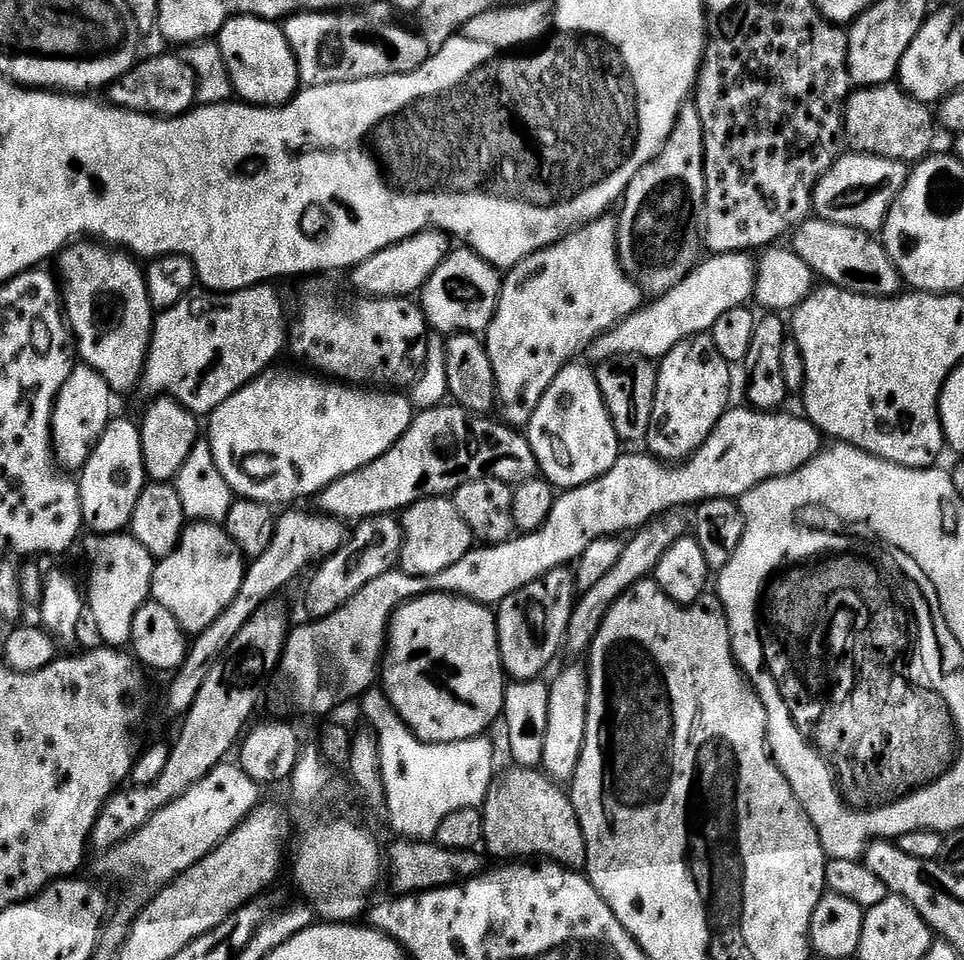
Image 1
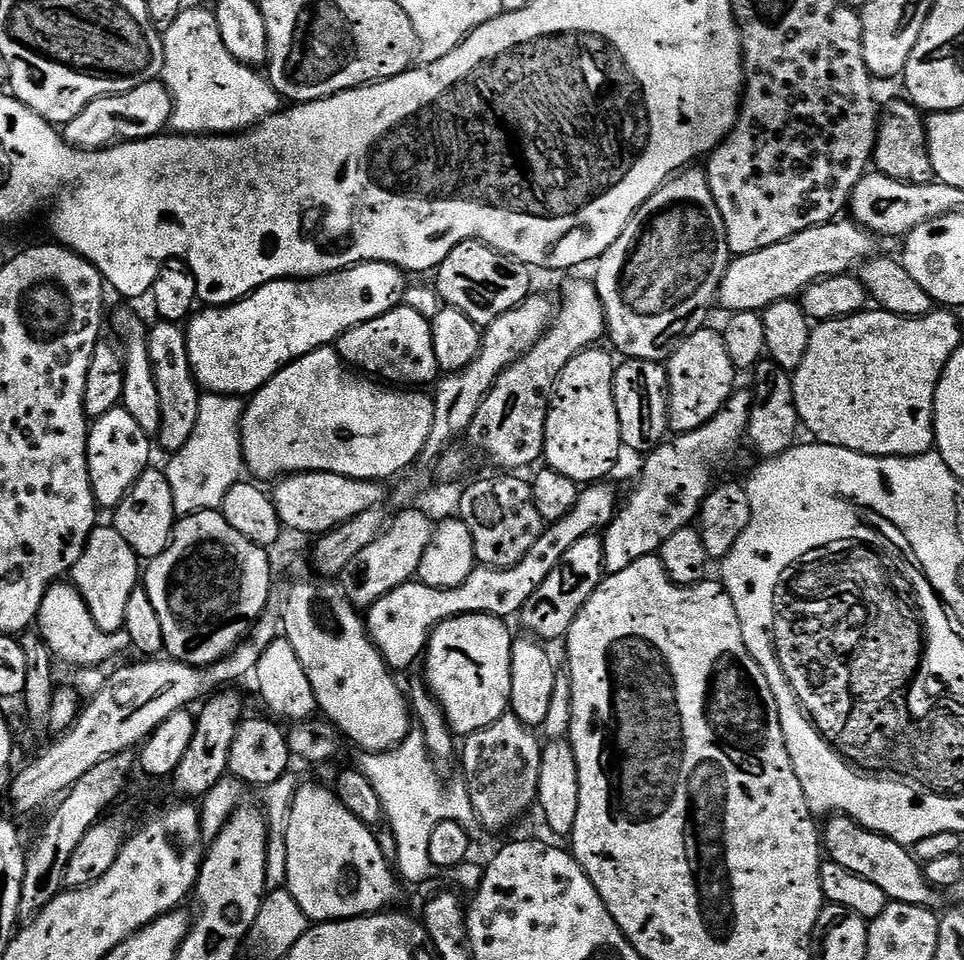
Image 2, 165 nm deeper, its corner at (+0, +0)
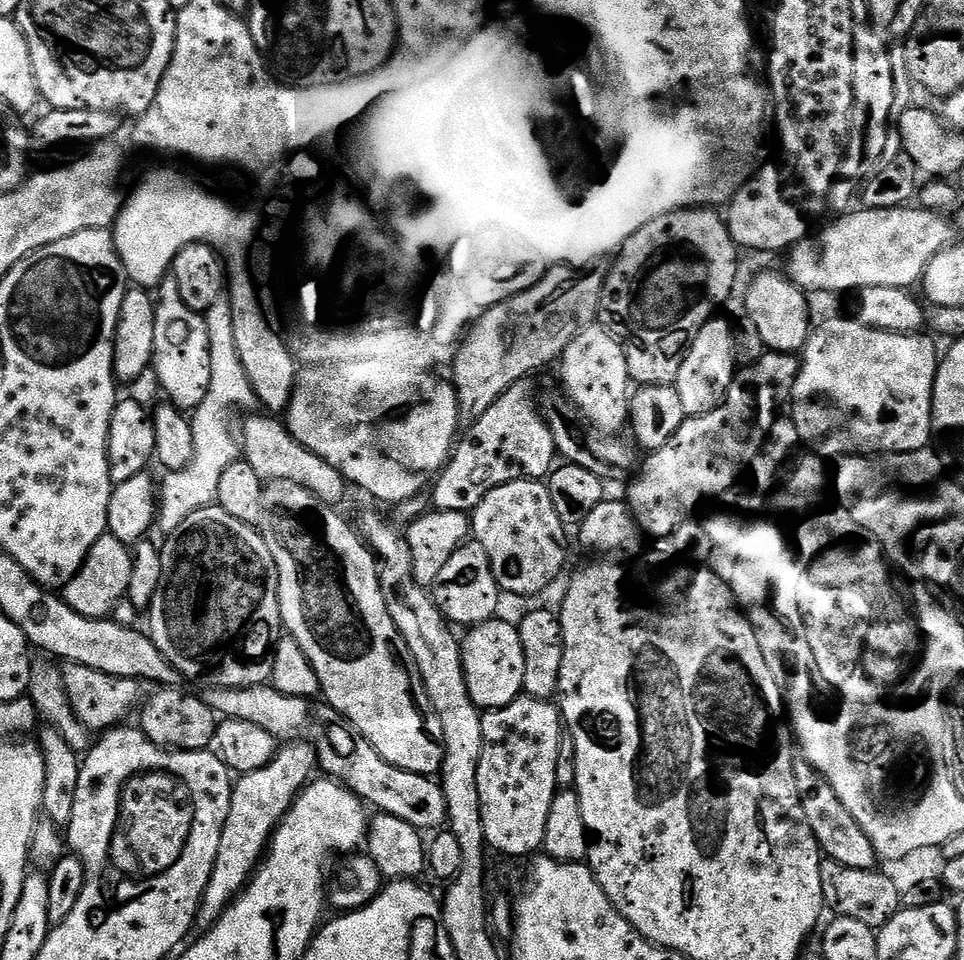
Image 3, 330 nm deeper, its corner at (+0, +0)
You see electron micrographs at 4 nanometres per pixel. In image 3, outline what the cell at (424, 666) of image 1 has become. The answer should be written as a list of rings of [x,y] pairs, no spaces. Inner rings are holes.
[[[501,618],[475,625],[468,637],[463,637],[460,657],[464,663],[466,686],[477,708],[491,710],[514,702],[524,690],[526,658],[522,654],[520,629],[515,623],[507,624]]]

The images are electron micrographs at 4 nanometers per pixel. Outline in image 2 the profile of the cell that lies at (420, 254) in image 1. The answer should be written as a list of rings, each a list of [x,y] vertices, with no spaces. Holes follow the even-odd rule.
[[[372,260],[369,264],[354,264],[327,276],[315,278],[275,280],[266,286],[256,288],[248,296],[223,306],[208,306],[197,311],[187,321],[188,357],[197,384],[205,393],[217,392],[219,396],[251,397],[274,374],[287,364],[310,354],[315,348],[335,345],[344,332],[349,332],[362,322],[370,322],[382,314],[401,307],[409,277],[404,269]]]

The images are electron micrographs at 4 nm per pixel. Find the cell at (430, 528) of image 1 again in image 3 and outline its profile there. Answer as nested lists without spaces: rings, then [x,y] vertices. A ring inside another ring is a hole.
[[[475,542],[463,544],[454,558],[450,558],[446,566],[442,566],[438,578],[432,583],[430,595],[445,621],[453,625],[468,624],[467,626],[484,624],[493,619],[497,615],[496,607],[502,599],[500,587],[496,585],[490,562],[486,558],[486,550],[482,550],[482,546]]]

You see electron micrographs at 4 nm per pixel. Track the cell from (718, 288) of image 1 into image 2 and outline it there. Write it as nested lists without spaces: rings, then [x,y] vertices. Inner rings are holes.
[[[837,218],[830,224],[802,230],[766,250],[735,257],[720,283],[719,307],[724,307],[728,314],[763,313],[774,302],[799,297],[816,280],[851,273],[877,251],[875,242],[873,233],[867,228],[861,228],[851,219]]]

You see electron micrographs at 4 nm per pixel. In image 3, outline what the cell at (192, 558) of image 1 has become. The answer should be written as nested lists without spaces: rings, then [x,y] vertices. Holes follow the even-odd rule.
[[[218,506],[203,508],[190,514],[190,518],[186,518],[186,522],[182,522],[182,526],[178,526],[178,530],[167,533],[165,540],[168,541],[162,544],[159,549],[162,566],[161,581],[158,582],[152,604],[146,609],[149,628],[147,631],[158,646],[158,650],[176,667],[177,672],[185,681],[193,680],[194,683],[201,684],[201,689],[204,690],[209,688],[249,688],[269,683],[274,670],[276,644],[282,639],[280,595],[276,585],[276,567],[274,566],[274,558],[270,554],[270,546],[266,546],[266,542],[253,525],[238,522],[238,518],[226,514],[226,510],[222,510]]]

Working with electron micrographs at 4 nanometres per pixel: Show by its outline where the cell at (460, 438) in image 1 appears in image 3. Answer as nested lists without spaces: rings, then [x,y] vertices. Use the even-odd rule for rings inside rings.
[[[252,414],[247,417],[244,429],[239,429],[238,443],[242,449],[242,458],[250,466],[254,466],[254,474],[258,474],[265,482],[279,482],[282,484],[297,484],[314,494],[322,503],[329,506],[339,505],[344,496],[346,481],[344,475],[334,466],[330,466],[318,454],[306,450],[288,433],[287,427],[280,424],[279,419],[268,414]]]

